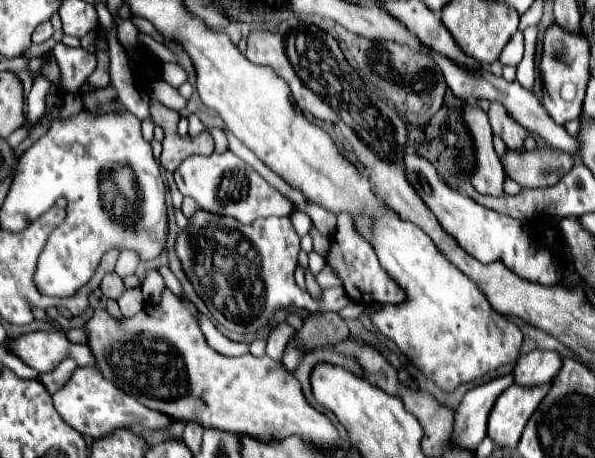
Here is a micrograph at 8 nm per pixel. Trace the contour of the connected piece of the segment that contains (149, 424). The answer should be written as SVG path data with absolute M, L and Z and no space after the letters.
M77 368L69 382L53 394L53 402L67 424L71 424L77 432L89 434L93 438L105 438L119 428L131 428L135 424L147 430L167 430L175 422L171 416L143 406L141 402L137 402L137 398L107 382L95 368Z

